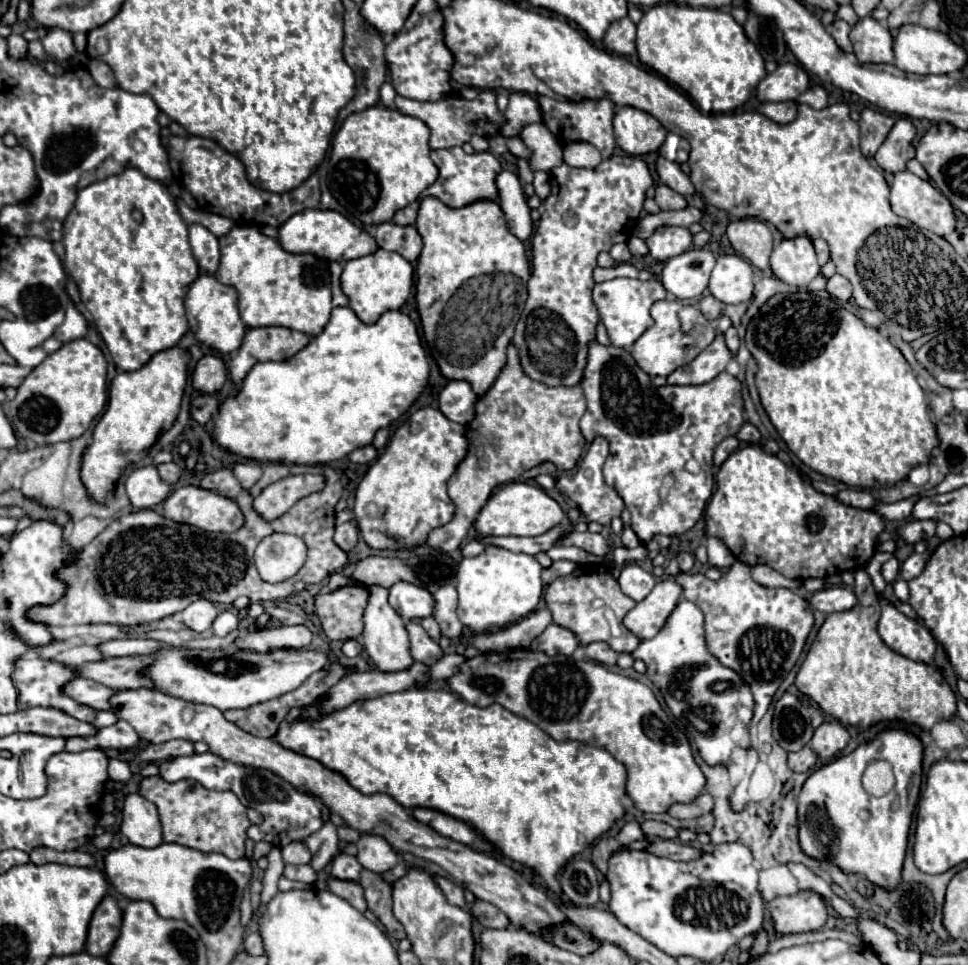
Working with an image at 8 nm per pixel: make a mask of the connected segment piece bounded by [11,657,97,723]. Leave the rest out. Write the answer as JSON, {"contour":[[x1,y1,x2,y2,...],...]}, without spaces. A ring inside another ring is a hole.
{"contour":[[19,657,15,661,15,671,11,673,11,681,15,683,15,689,19,691,19,697,17,697,17,707,19,709,29,709,29,707,53,707,53,709,61,709,63,713,75,717,75,719,81,719,81,721,87,721,87,723,93,723,95,717,97,717,97,711,87,707,87,705,81,705,81,703,75,703,75,699,71,699,69,695,65,695,63,687,67,683,71,683,71,679,75,679,77,673,73,667,65,665,65,663,59,663,59,661,51,661,51,659,41,659,41,657]]}

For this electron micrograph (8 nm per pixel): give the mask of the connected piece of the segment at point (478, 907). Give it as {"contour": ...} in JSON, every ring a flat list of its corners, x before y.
{"contour":[[475,901,471,907,473,917,483,925,483,927,493,927,493,929,503,929,509,925,509,919,505,913,501,913,495,905,487,901]]}

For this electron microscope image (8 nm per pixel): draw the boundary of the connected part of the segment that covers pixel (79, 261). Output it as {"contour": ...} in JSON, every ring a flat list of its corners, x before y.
{"contour":[[125,167,121,173,115,173,115,175,109,175,101,181,95,181,83,189,79,189,77,193,77,199,75,199,75,205,73,205,71,213,67,215,67,221,65,221,65,235,63,235,63,245,65,245,65,269,67,273,73,277,73,281,77,283,79,287,79,295,81,295,81,301,83,305,89,309,89,313,93,315,93,321,95,329,105,341,115,365,119,371,135,371,139,369,143,363,147,363,151,359,151,355,155,355,157,351,163,351,163,349,169,349,173,345,179,343,179,339,185,335,185,331,189,329,187,325,187,317,185,317,185,307,183,307,183,297,185,297,185,291,187,287,191,285,191,281,199,275,199,267,197,267,197,261,191,253,191,245,189,245,189,239,187,239,187,223,183,223,183,217,179,215,179,207,177,207,177,201,175,197,169,193,167,185,165,183,159,183,147,175,143,175,137,167]]}

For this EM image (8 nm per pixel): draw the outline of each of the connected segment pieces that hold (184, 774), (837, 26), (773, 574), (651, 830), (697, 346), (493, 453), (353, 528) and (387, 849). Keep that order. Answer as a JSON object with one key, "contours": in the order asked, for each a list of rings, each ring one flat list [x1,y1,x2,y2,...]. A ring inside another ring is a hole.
{"contours":[[[195,753,189,757,175,757,175,759,163,761,159,765,159,771,161,771,161,777,169,783,181,781,181,779,195,779,207,789,233,791,245,807,259,811,265,817,263,825,251,825,247,829,247,837,253,841,267,841,275,847,285,847,291,841,305,841,309,835,319,831,319,827,323,825,319,801,311,793,299,791,297,787,293,787,291,783,283,781,281,777,277,777,275,773,267,769,237,765,213,753]],[[835,21,835,23,829,27,829,33,833,35,835,43,839,43,839,47,841,47,843,51,847,51,847,53,853,51,853,45,851,45,851,41,849,41,849,29,851,29,851,27,849,27,845,21]],[[755,565,755,567,751,567,751,575,763,587,787,587,787,589,799,587,799,581,787,579,787,577,783,577,781,573,777,573,775,569,771,569,767,565]],[[643,821,641,823,647,839,677,839,679,831,663,821]],[[657,301,651,307,651,317,655,325,649,327,631,349,637,365,651,377,671,375,677,367,691,363,705,347,713,343,713,325,703,317,703,313,693,305,683,305,681,301]],[[509,345,507,365,487,395,475,403,475,417,465,429,469,451,449,479,449,497,457,507,455,517,447,525,433,529,427,545,447,553,459,549,491,493,505,483,517,481,527,469,547,461,553,463,557,471,573,469,585,449,585,439,579,429,579,419,585,409,581,383,573,387,547,387,545,383,533,381,519,369,517,347]],[[343,523,335,527,335,543,343,549,343,551,351,551,355,549,359,539,359,531,355,523]],[[361,835,361,839,357,841,357,849,357,861,373,873,385,873,399,863,395,849,383,837]]]}

